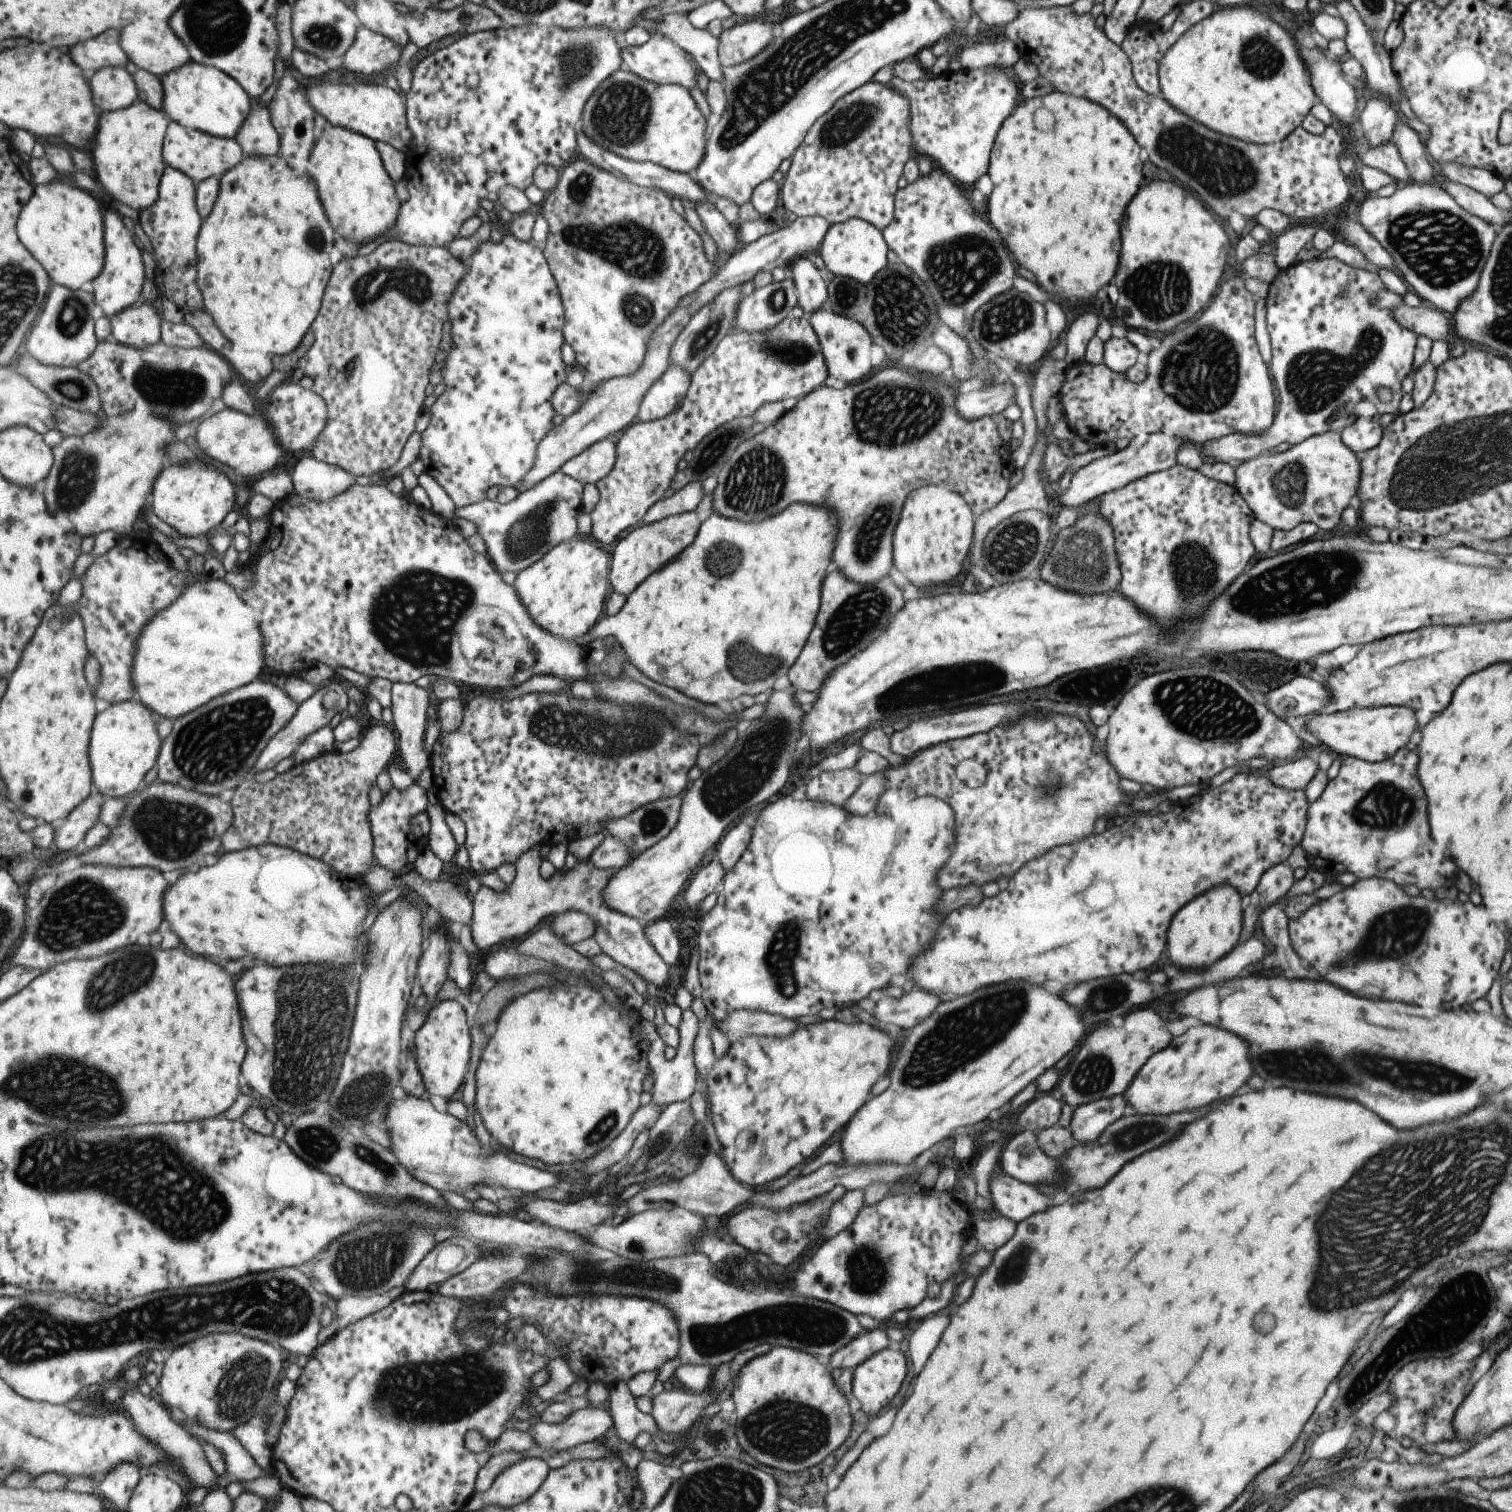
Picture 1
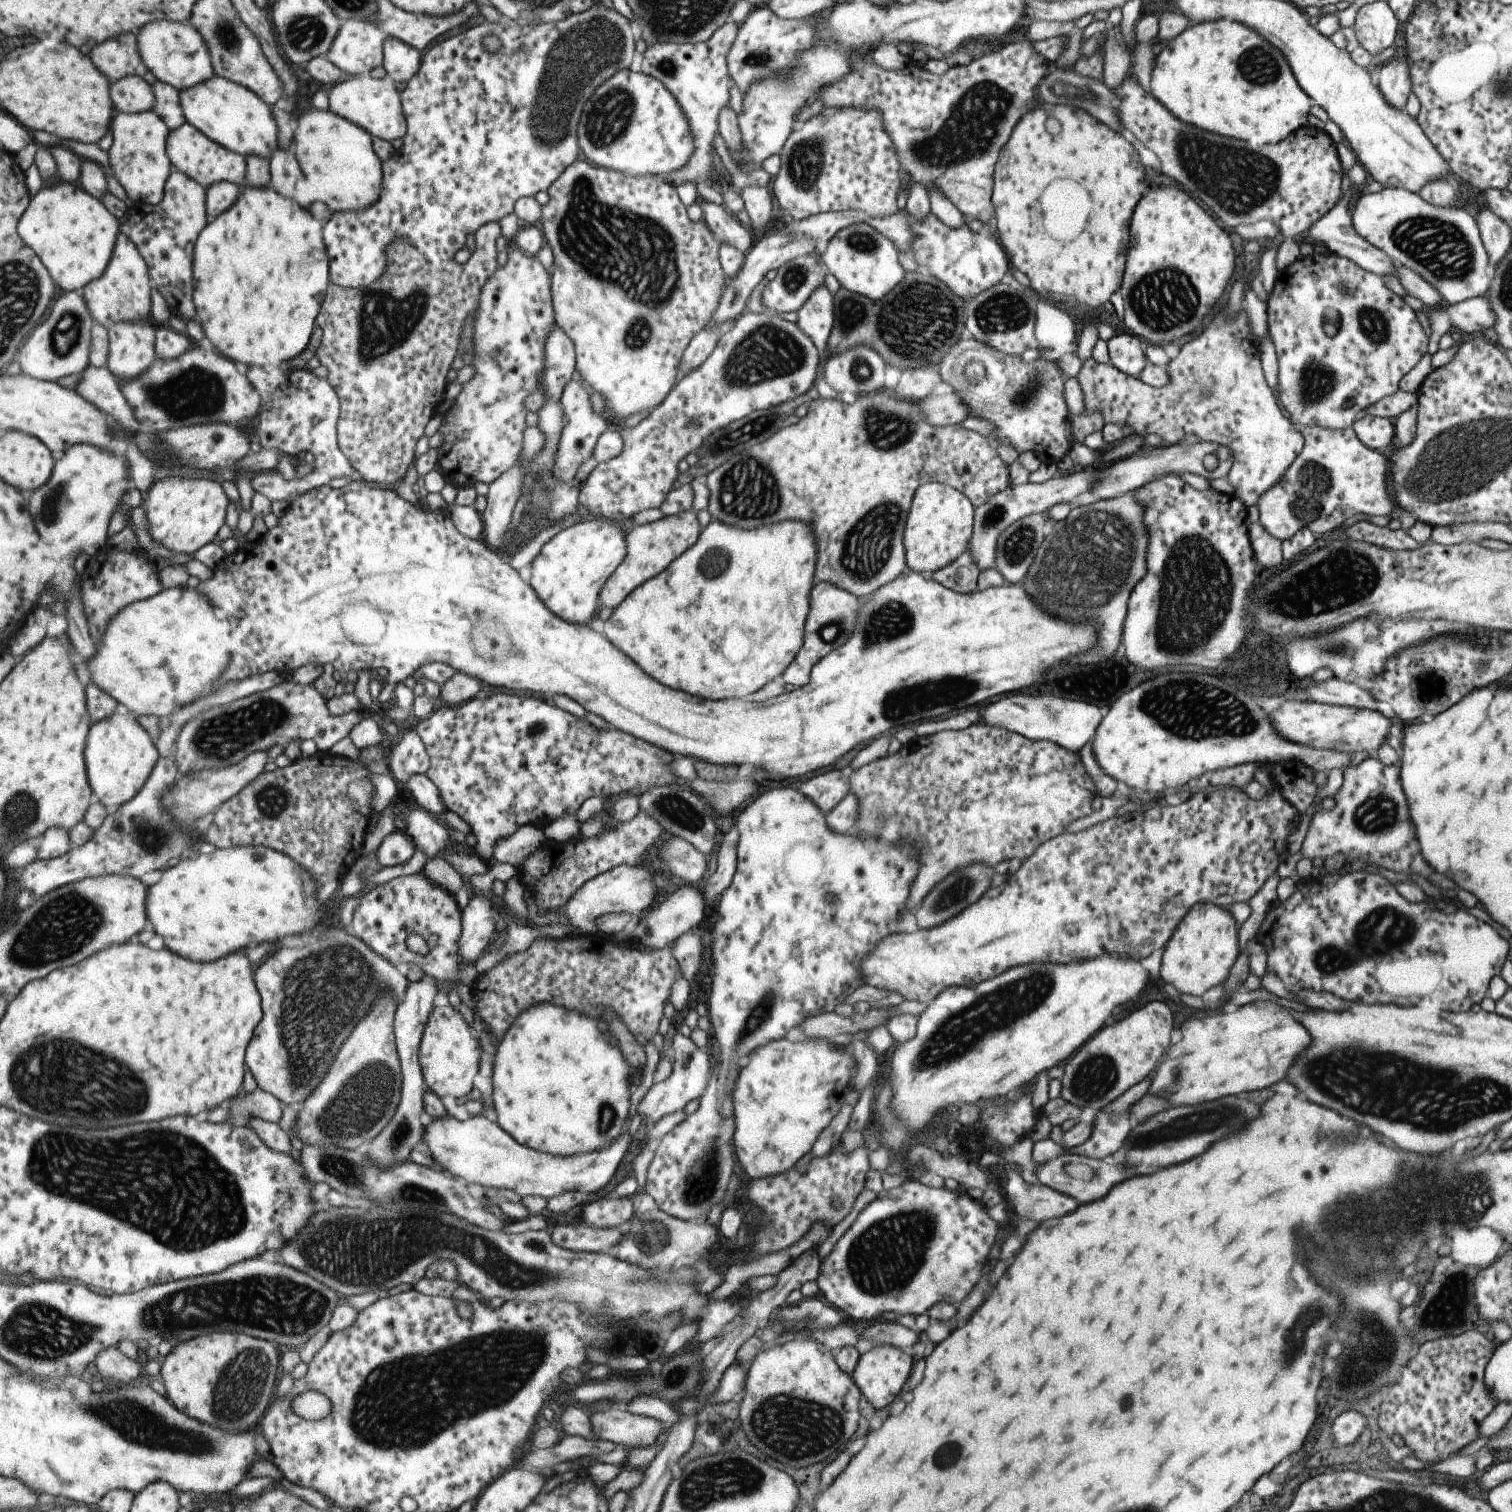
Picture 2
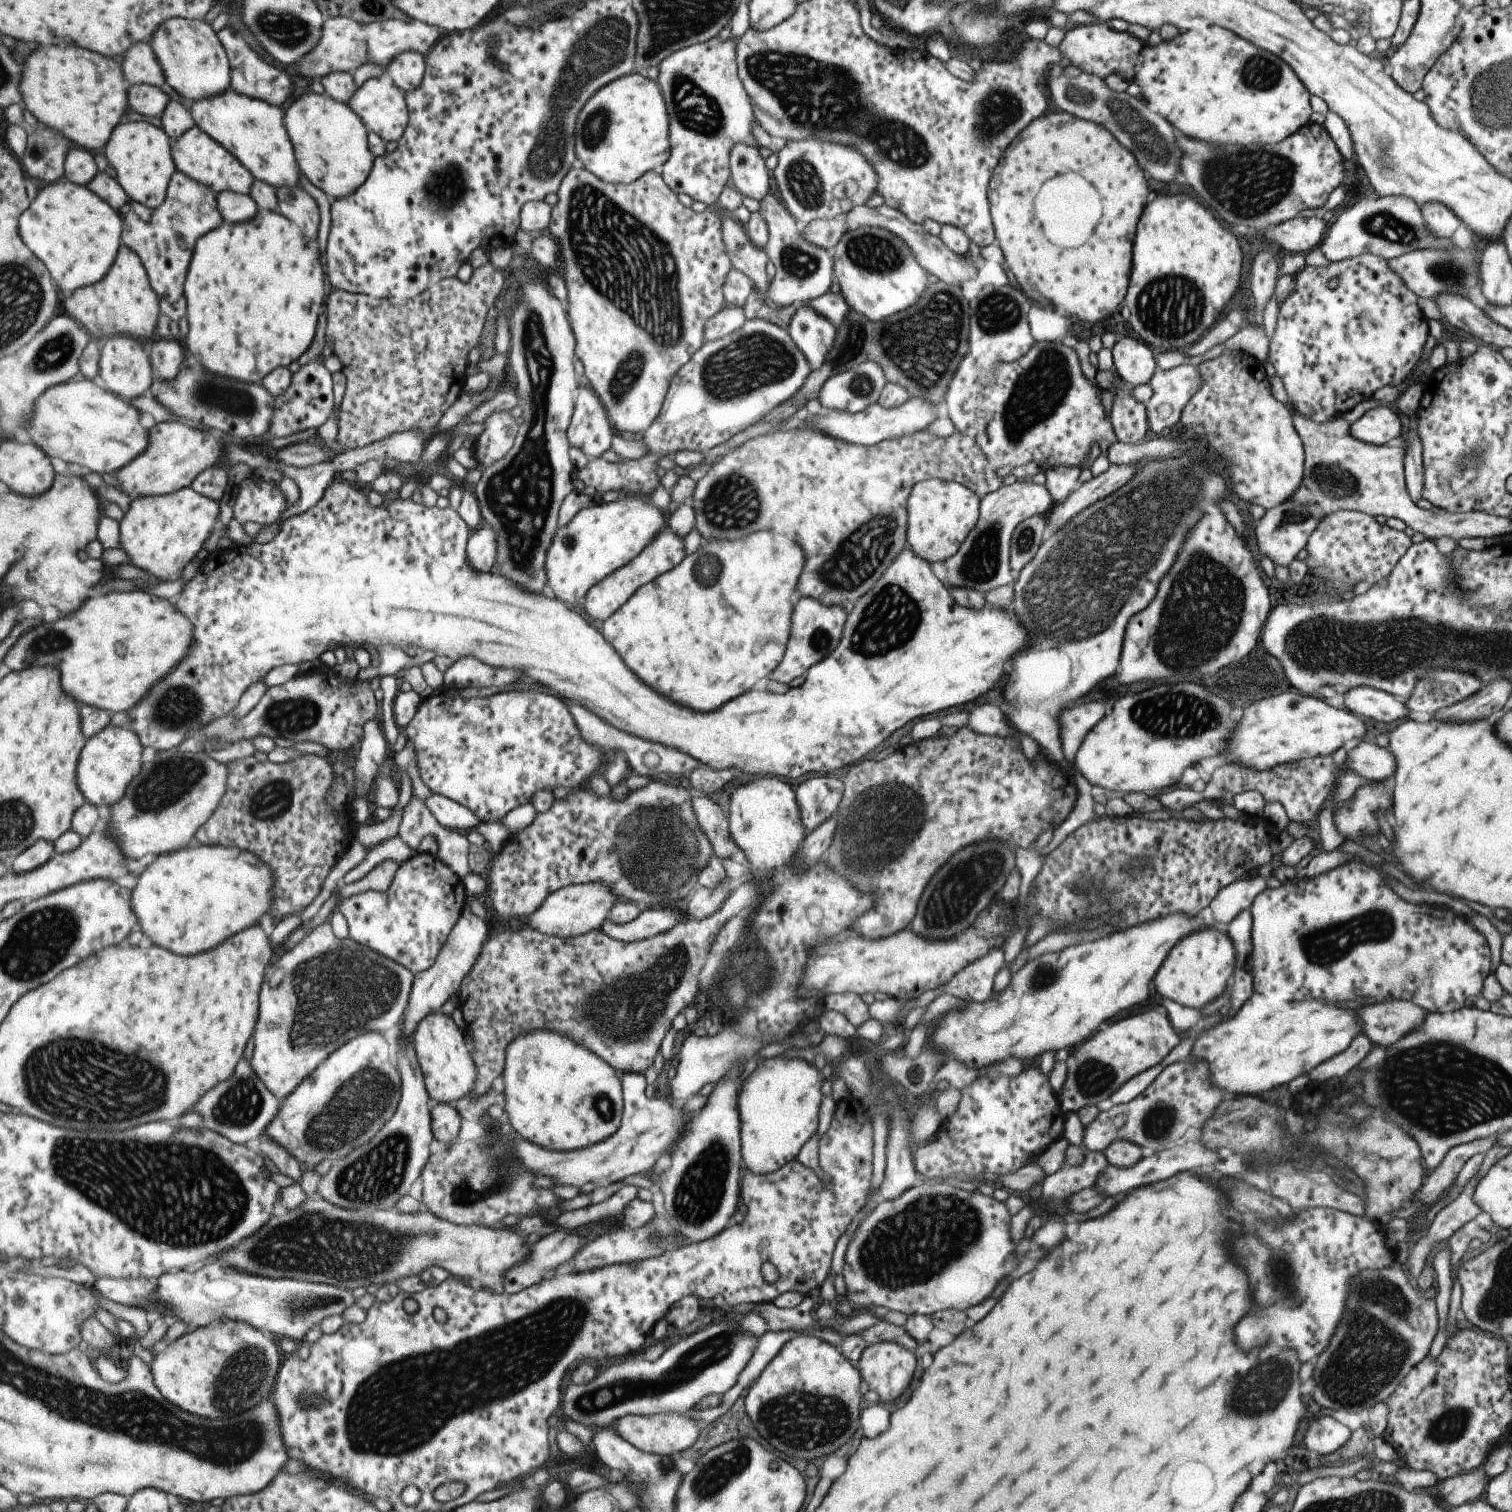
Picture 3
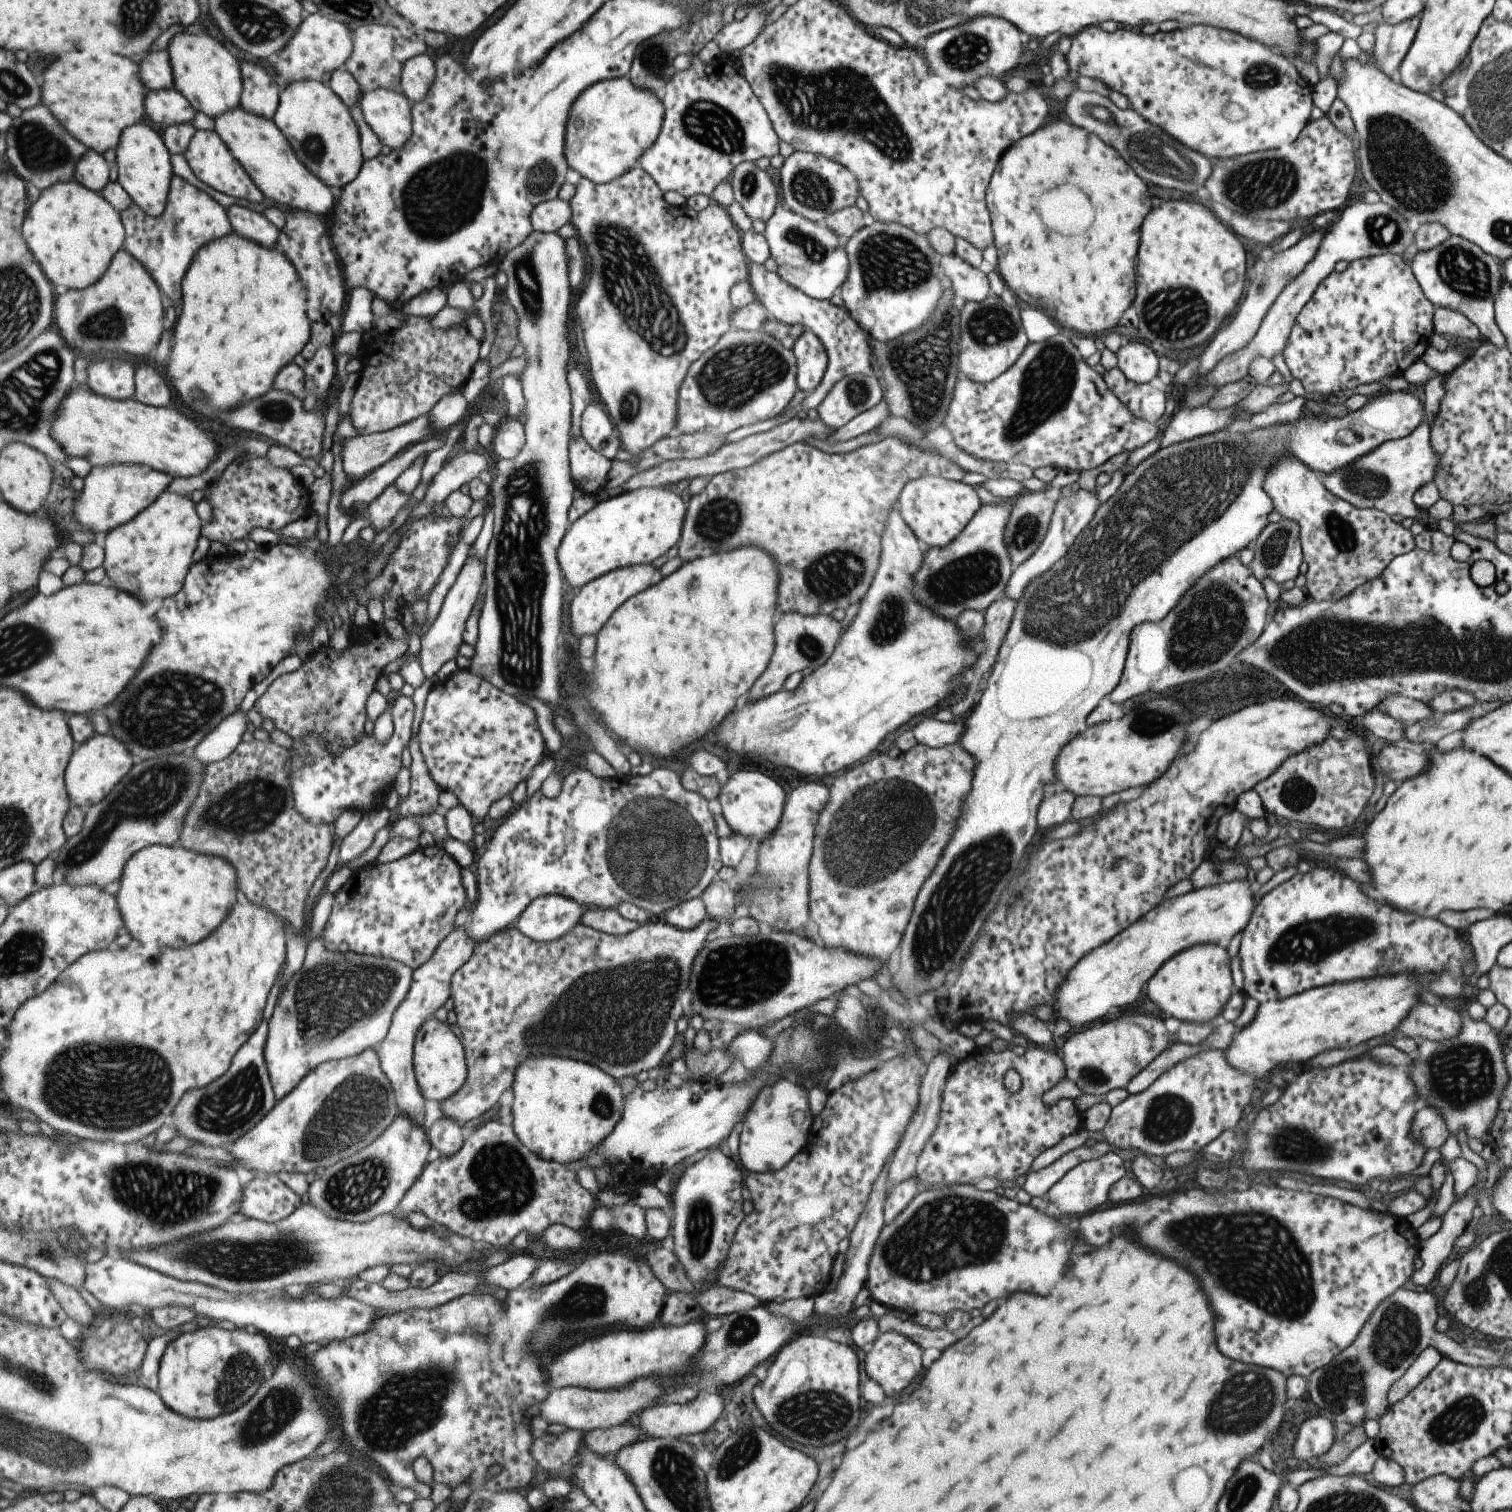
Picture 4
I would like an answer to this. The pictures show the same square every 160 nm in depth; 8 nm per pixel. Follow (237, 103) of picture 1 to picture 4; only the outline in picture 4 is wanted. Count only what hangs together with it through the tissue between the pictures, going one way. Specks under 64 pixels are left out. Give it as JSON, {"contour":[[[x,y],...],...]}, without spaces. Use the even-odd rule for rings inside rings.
{"contour":[[[241,106],[219,115],[214,121],[217,134],[228,144],[266,198],[289,208],[320,214],[327,219],[332,216],[335,190],[306,167],[274,119],[252,113]]]}

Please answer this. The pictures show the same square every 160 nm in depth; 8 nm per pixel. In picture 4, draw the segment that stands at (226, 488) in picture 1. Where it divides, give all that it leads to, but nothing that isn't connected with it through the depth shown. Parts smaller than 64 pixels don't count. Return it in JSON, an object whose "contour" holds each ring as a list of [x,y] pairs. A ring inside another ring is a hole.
{"contour":[[[167,491],[134,519],[109,532],[104,546],[105,559],[103,561],[109,583],[115,583],[115,586],[121,590],[137,595],[146,603],[157,596],[166,599],[177,594],[183,588],[186,576],[194,565],[193,556],[197,552],[197,544],[199,544],[204,527],[204,522],[199,518],[195,505],[196,503],[189,498],[189,495]]]}

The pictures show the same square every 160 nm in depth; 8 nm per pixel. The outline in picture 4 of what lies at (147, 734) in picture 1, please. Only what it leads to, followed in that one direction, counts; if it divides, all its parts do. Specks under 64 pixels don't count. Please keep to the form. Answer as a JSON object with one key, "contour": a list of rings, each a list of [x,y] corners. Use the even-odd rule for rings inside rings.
{"contour":[[[109,732],[95,734],[89,741],[77,746],[66,770],[66,785],[73,804],[87,813],[92,806],[107,798],[133,768],[133,755],[120,738]]]}

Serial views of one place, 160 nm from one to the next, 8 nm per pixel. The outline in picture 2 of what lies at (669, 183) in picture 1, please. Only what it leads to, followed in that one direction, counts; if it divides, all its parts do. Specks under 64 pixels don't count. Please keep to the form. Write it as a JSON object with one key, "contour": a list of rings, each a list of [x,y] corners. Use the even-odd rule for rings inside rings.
{"contour":[[[697,196],[694,199],[694,203],[701,209],[701,220],[706,224],[713,238],[719,244],[725,243],[734,246],[745,256],[751,247],[751,240],[753,240],[751,230],[735,220],[731,214],[727,214],[722,205],[710,203]]]}

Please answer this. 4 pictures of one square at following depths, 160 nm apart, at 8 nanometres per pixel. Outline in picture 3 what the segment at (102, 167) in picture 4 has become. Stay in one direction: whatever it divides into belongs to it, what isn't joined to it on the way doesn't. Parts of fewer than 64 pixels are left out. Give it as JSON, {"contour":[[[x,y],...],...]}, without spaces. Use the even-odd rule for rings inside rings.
{"contour":[[[83,146],[71,149],[66,156],[65,178],[80,185],[88,185],[100,171],[93,156],[94,152]]]}

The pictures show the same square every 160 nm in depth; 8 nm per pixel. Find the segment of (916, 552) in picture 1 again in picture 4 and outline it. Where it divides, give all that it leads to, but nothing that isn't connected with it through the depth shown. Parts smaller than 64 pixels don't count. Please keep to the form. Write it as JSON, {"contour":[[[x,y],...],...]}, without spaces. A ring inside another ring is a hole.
{"contour":[[[933,475],[906,482],[895,504],[901,520],[909,527],[913,536],[929,548],[949,544],[965,528],[980,506],[975,487]]]}

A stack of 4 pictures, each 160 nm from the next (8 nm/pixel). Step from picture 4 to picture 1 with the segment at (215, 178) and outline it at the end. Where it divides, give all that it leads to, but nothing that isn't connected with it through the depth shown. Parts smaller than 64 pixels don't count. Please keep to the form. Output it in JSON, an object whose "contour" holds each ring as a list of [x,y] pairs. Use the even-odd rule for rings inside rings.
{"contour":[[[171,121],[166,136],[164,158],[167,165],[190,175],[198,184],[211,177],[222,177],[245,158],[243,147],[234,138],[223,138]]]}

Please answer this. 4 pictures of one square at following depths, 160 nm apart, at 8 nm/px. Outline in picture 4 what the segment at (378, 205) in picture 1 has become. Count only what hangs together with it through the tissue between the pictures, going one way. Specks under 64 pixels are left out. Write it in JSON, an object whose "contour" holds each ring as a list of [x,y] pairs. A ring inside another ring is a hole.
{"contour":[[[295,81],[282,91],[274,121],[287,135],[306,167],[334,190],[345,187],[358,176],[363,162],[359,133],[349,109],[330,86],[319,81]]]}

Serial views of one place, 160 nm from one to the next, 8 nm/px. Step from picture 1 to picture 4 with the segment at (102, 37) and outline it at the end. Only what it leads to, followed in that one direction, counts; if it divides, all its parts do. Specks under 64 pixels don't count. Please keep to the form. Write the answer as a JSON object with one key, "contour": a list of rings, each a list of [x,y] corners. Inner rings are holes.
{"contour":[[[162,45],[141,57],[140,76],[149,91],[175,88],[173,68],[169,52]]]}

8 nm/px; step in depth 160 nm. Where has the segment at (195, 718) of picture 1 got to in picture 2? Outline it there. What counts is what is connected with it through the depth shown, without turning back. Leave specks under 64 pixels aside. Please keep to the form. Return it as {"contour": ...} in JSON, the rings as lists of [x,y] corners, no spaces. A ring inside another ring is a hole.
{"contour":[[[284,679],[283,683],[266,691],[253,693],[226,705],[215,705],[201,717],[185,723],[174,755],[179,777],[232,767],[243,762],[251,753],[267,751],[277,744],[287,745],[298,738],[310,738],[316,743],[317,750],[329,751],[359,722],[359,714],[361,711],[357,709],[333,717],[329,714],[327,699],[311,684],[294,684]]]}

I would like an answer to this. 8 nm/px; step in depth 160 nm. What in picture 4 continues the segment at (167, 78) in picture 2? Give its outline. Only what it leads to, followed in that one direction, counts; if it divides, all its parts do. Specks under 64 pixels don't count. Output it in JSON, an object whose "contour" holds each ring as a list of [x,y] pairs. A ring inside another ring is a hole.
{"contour":[[[176,30],[173,34],[168,34],[161,45],[167,49],[171,58],[175,88],[197,111],[215,119],[241,107],[244,87],[242,63],[219,40],[206,34],[195,35]]]}

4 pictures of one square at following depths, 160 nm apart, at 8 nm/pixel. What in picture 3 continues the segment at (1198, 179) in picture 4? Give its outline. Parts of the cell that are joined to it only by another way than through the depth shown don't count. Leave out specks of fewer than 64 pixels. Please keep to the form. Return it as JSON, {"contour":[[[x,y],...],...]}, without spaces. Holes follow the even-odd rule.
{"contour":[[[1083,71],[1075,77],[1063,73],[1048,76],[1047,88],[1054,106],[1106,128],[1121,146],[1135,157],[1139,168],[1142,168],[1147,178],[1151,177],[1161,182],[1174,180],[1173,174],[1178,172],[1178,160],[1181,156],[1180,148],[1177,148],[1174,142],[1177,130],[1139,97],[1132,97],[1125,91],[1114,91],[1106,85],[1104,79]]]}

